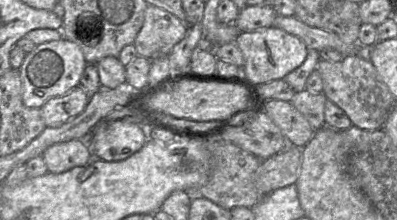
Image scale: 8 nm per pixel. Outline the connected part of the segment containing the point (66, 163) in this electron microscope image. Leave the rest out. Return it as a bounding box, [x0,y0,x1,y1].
[42,139,96,174]

